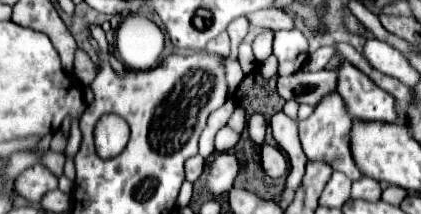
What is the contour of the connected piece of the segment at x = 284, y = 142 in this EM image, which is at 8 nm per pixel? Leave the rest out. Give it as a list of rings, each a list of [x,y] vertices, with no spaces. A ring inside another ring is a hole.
[[[277,112],[269,120],[269,124],[273,128],[275,142],[287,152],[289,160],[293,160],[293,168],[287,174],[287,188],[295,190],[301,184],[301,178],[305,174],[305,162],[307,162],[307,156],[297,138],[297,122],[293,118],[285,116],[283,112]]]

